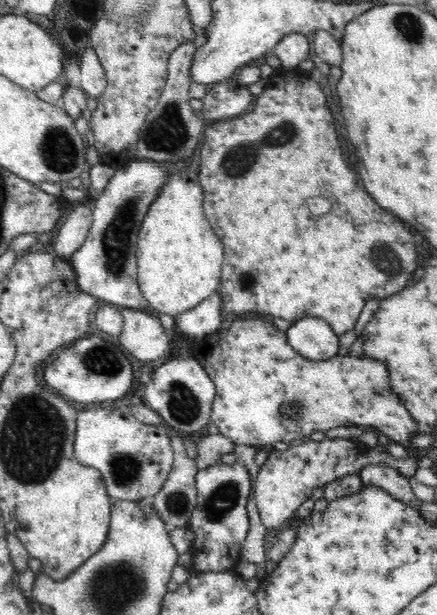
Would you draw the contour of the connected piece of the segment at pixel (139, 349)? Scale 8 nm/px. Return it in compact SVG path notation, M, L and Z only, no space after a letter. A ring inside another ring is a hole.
M121 308L124 323L120 343L138 361L158 361L170 351L172 340L157 314L142 309Z

